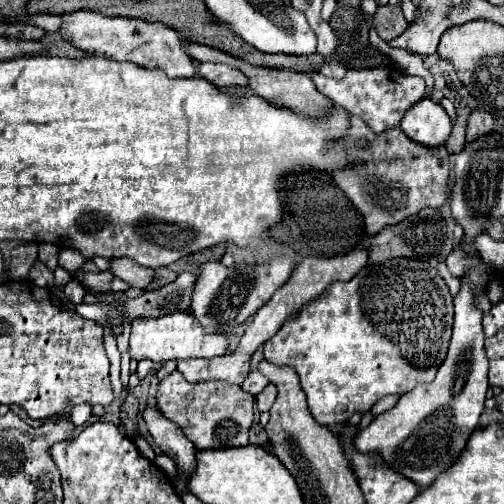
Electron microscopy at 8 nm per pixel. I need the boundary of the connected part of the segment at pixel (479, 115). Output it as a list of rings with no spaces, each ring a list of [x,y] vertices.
[[[472,112],[470,120],[468,120],[468,130],[466,130],[466,142],[474,142],[478,140],[480,136],[484,134],[490,134],[494,132],[496,126],[494,126],[494,118],[488,114],[488,112]]]

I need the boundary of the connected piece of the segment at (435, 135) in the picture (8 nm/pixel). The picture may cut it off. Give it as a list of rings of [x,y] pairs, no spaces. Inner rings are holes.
[[[426,98],[416,104],[416,108],[408,110],[408,116],[404,116],[400,128],[410,140],[416,140],[428,148],[438,148],[444,146],[450,138],[452,120],[438,102]]]

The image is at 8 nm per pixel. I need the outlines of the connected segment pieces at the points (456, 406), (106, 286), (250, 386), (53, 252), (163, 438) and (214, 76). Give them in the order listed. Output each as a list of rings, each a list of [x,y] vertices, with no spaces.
[[[484,262],[478,268],[474,268],[462,276],[462,290],[454,298],[454,310],[456,310],[454,320],[456,322],[454,322],[454,332],[452,332],[452,340],[450,340],[450,350],[448,350],[448,356],[446,356],[444,364],[440,366],[434,382],[418,384],[412,392],[404,394],[392,410],[380,414],[376,420],[372,420],[372,424],[368,428],[360,430],[354,438],[356,450],[360,450],[362,454],[378,452],[380,458],[390,468],[394,468],[404,478],[416,482],[420,488],[426,488],[444,468],[448,468],[456,460],[456,456],[460,456],[470,432],[480,426],[478,420],[484,410],[484,400],[486,400],[486,390],[488,390],[488,378],[486,378],[488,358],[484,354],[482,312],[474,304],[474,296],[482,294],[486,290],[488,276],[490,276],[490,266]]]
[[[108,268],[106,272],[98,272],[98,274],[90,274],[90,272],[78,270],[74,276],[76,276],[76,280],[82,282],[86,288],[98,288],[98,290],[110,290],[110,282],[114,280],[114,274],[112,274],[110,268]]]
[[[252,370],[252,372],[248,374],[248,380],[242,384],[242,388],[244,388],[246,392],[250,392],[252,396],[256,396],[256,394],[260,394],[268,384],[270,384],[270,380],[268,380],[264,374],[260,374],[258,370]]]
[[[50,242],[48,244],[40,244],[38,260],[44,262],[50,270],[54,270],[58,266],[58,252],[60,252],[60,248],[56,244],[50,244]]]
[[[150,404],[144,410],[144,422],[154,444],[158,444],[164,454],[172,456],[180,464],[180,474],[174,478],[174,482],[178,490],[186,490],[186,478],[194,468],[196,448],[172,420],[168,420],[158,408]]]
[[[212,62],[198,64],[198,74],[220,90],[228,86],[248,86],[248,80],[244,80],[244,74],[236,72],[236,68],[230,68],[226,64],[212,64]]]

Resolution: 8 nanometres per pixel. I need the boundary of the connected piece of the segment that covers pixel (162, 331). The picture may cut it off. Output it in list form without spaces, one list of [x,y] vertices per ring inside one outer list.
[[[176,312],[172,316],[162,316],[160,320],[134,320],[130,334],[130,356],[136,360],[150,358],[158,364],[166,360],[226,356],[230,352],[228,336],[228,332],[206,332],[190,312]]]

